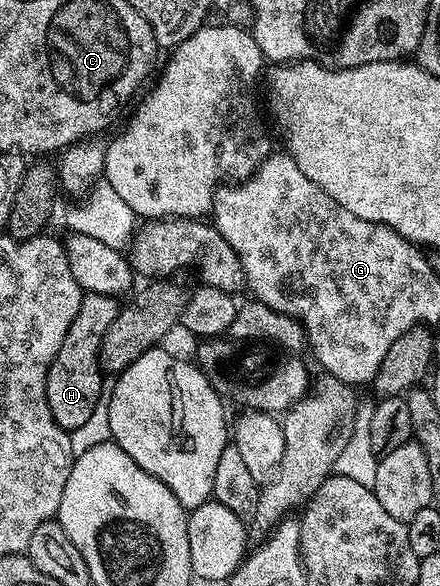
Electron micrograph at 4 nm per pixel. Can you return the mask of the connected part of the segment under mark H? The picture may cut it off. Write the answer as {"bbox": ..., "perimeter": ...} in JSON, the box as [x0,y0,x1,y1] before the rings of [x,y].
{"bbox":[47,293,120,432],"perimeter":[[[84,293],[81,308],[73,324],[69,324],[65,340],[61,340],[57,365],[51,366],[47,373],[47,403],[53,420],[62,430],[70,432],[85,424],[97,408],[99,398],[105,394],[105,374],[99,365],[99,349],[120,309],[118,297]]]}

